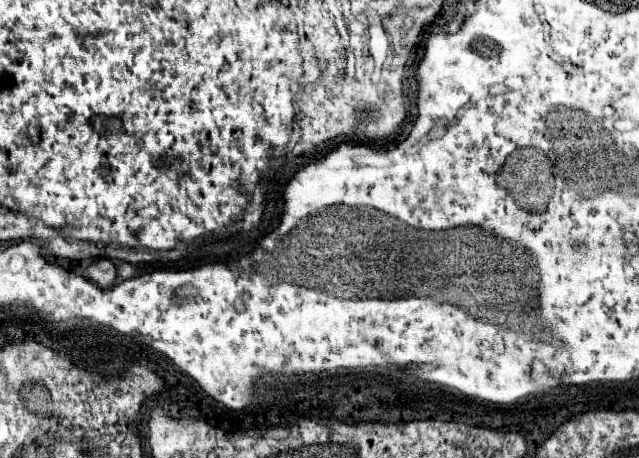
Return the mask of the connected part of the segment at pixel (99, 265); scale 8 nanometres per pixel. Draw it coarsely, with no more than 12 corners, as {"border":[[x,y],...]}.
{"border":[[100,258],[86,268],[100,288],[110,288],[116,280],[114,264]]}

